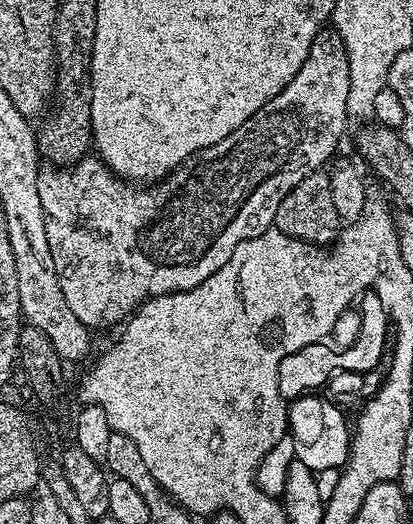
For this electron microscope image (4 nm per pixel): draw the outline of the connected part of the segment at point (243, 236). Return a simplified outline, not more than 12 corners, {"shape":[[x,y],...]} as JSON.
{"shape":[[347,51],[136,186],[95,154],[37,178],[89,330],[193,290],[274,225],[349,122]]}

